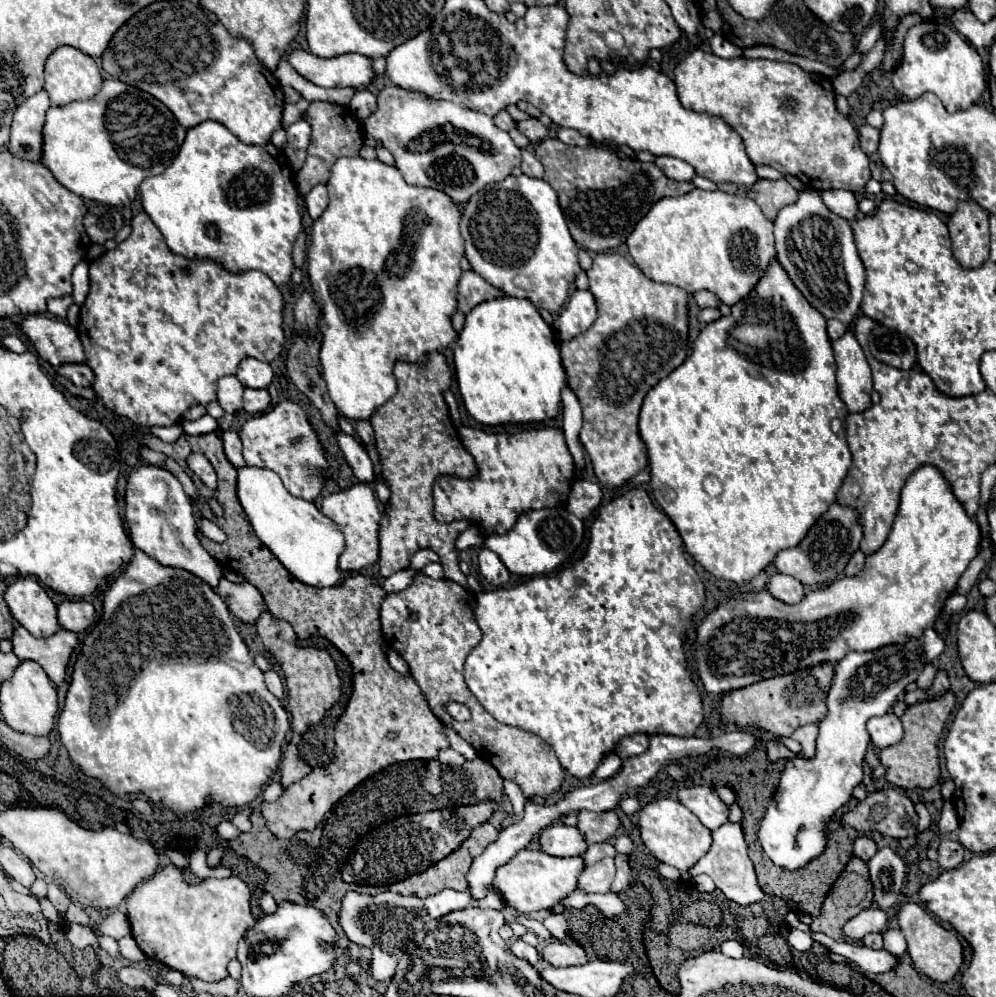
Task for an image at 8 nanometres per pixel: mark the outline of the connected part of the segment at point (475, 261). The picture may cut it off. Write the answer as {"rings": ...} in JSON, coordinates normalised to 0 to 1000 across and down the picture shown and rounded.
{"rings":[[[510,177],[490,185],[466,207],[462,235],[468,243],[468,259],[478,275],[508,297],[530,297],[538,309],[558,315],[572,285],[582,273],[580,247],[572,237],[558,191],[534,177]]]}

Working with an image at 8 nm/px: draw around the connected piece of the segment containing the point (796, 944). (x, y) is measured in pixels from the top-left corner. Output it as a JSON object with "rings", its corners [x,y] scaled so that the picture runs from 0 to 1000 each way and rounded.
{"rings":[[[799,933],[795,939],[791,939],[791,947],[793,947],[797,953],[801,953],[801,955],[809,955],[809,953],[815,951],[813,939],[807,937],[807,935],[803,935],[803,933]]]}

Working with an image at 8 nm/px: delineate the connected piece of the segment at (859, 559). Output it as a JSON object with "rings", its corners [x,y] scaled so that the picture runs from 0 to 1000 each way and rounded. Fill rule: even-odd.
{"rings":[[[861,552],[861,554],[851,562],[851,566],[849,566],[849,576],[851,576],[851,578],[861,576],[861,574],[865,572],[865,568],[867,568],[867,562],[869,562],[869,556],[867,556],[865,552]]]}

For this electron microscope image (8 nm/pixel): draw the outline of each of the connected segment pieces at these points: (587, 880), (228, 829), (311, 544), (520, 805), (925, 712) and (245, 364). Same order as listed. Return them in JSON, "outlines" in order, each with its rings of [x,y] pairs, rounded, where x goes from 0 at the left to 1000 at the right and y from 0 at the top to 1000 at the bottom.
{"outlines":[[[[606,861],[594,869],[588,869],[580,881],[580,893],[584,895],[610,895],[616,883],[616,861]]],[[[223,822],[223,824],[217,828],[217,835],[219,835],[219,839],[223,839],[225,843],[233,843],[233,841],[237,841],[237,839],[241,837],[241,832],[239,832],[233,824],[229,824],[229,822]]],[[[239,469],[237,493],[257,538],[273,552],[273,556],[295,580],[317,590],[339,586],[339,558],[345,552],[345,536],[331,520],[327,520],[313,504],[293,497],[285,489],[281,477],[269,469]]],[[[506,780],[506,794],[508,794],[510,800],[512,800],[512,804],[515,808],[515,816],[504,822],[503,828],[505,831],[522,824],[526,817],[526,806],[529,802],[516,782]]],[[[950,694],[942,702],[928,702],[918,708],[912,708],[908,718],[904,720],[908,726],[906,744],[884,752],[884,766],[890,770],[890,782],[894,786],[914,792],[914,790],[934,790],[942,784],[944,780],[942,744],[958,706],[960,706],[960,698],[956,694]]],[[[245,359],[239,367],[237,377],[243,383],[243,387],[247,387],[247,389],[267,389],[273,383],[275,373],[273,373],[271,365],[267,365],[267,363],[261,363],[257,359]]]]}

